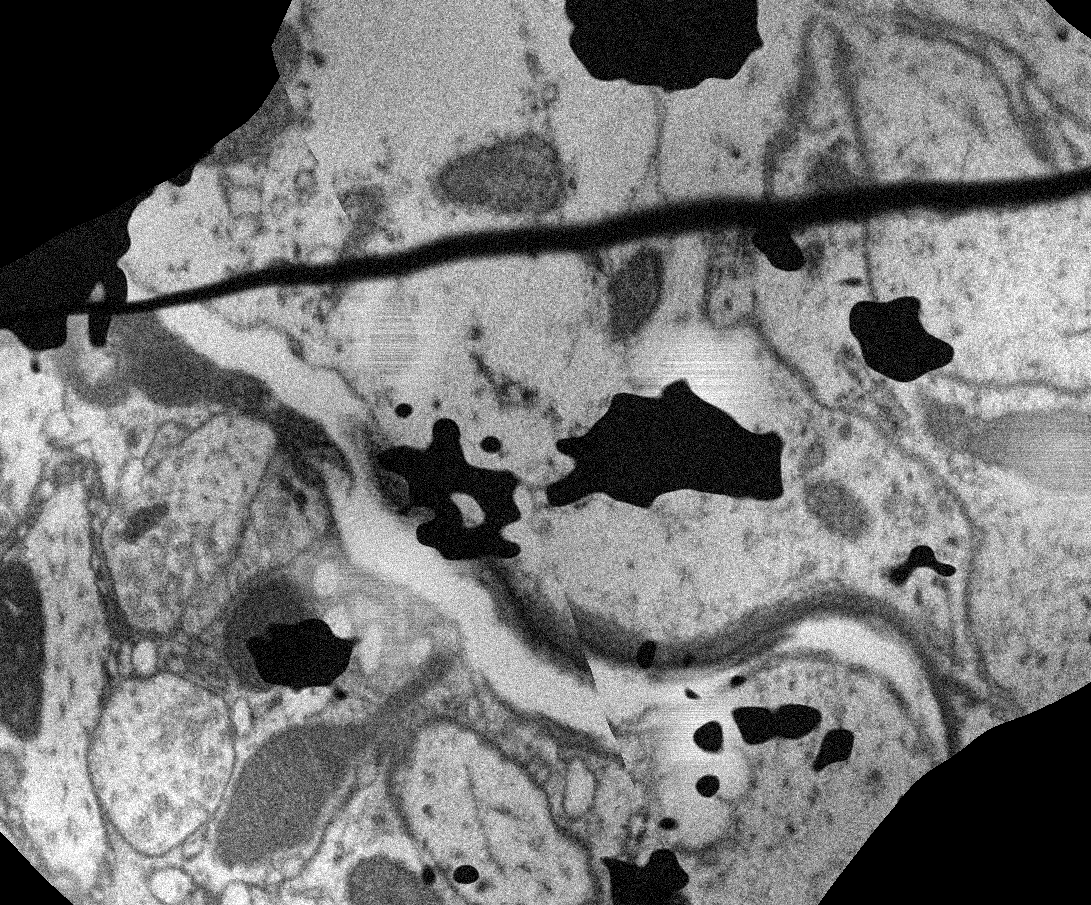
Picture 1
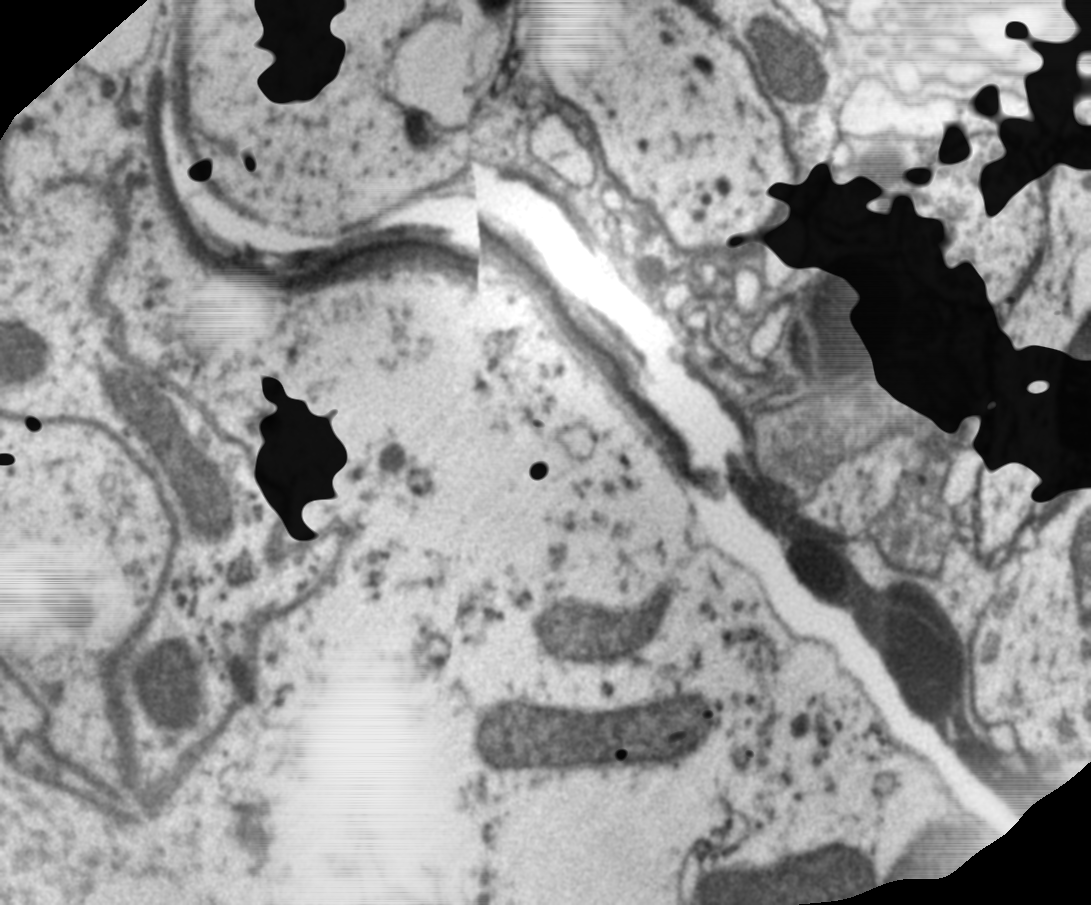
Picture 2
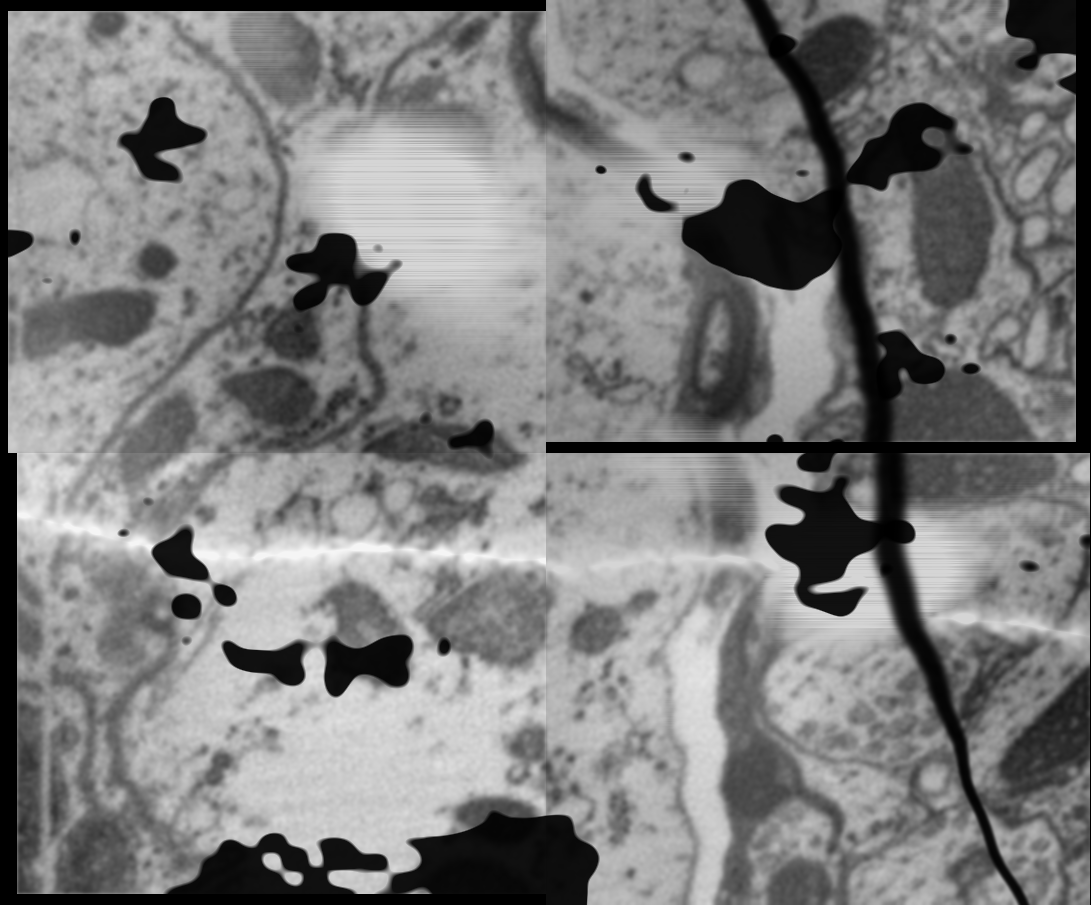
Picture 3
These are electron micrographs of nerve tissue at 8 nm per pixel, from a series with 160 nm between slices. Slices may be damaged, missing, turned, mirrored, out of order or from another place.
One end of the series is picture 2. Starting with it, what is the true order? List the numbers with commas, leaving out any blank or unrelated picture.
2, 1, 3

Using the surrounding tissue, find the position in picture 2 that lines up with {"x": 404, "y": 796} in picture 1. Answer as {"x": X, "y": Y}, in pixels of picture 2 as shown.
{"x": 749, "y": 131}

